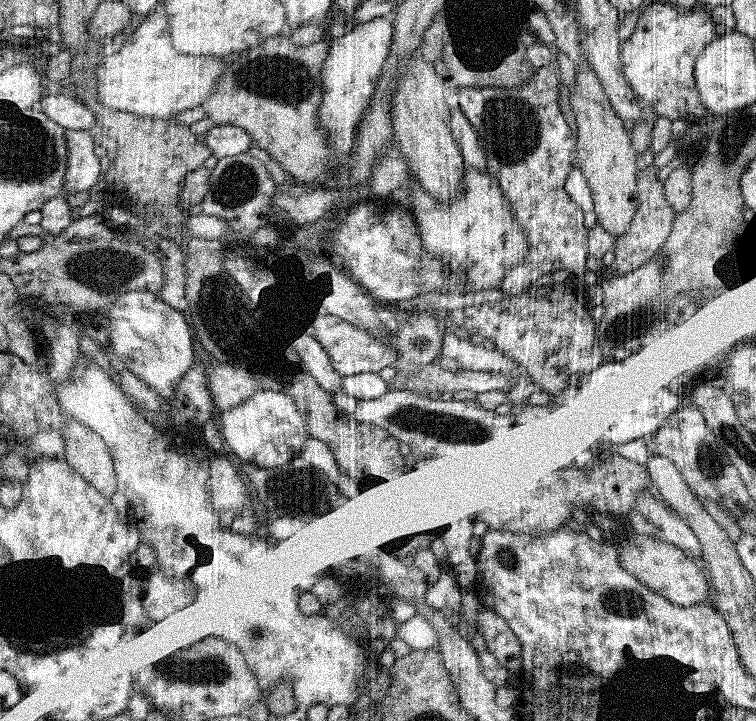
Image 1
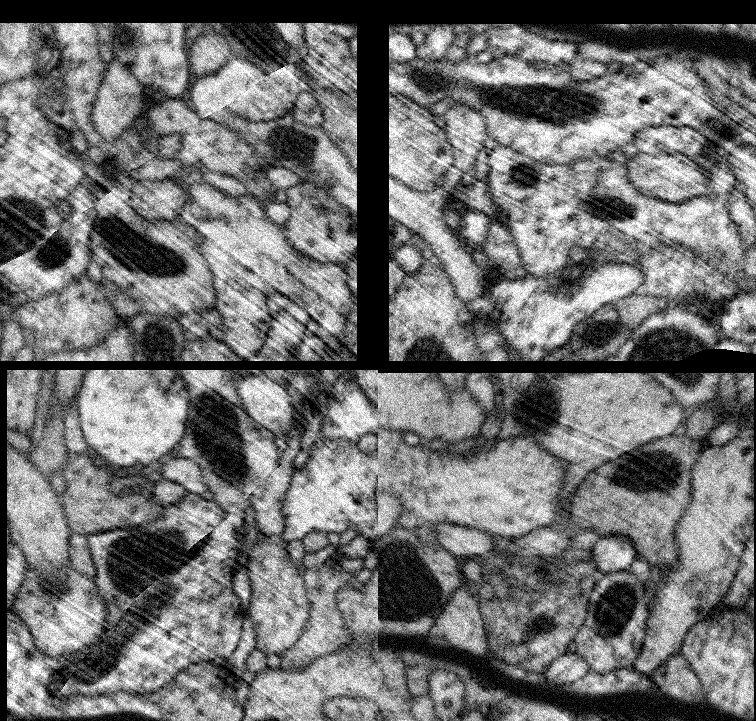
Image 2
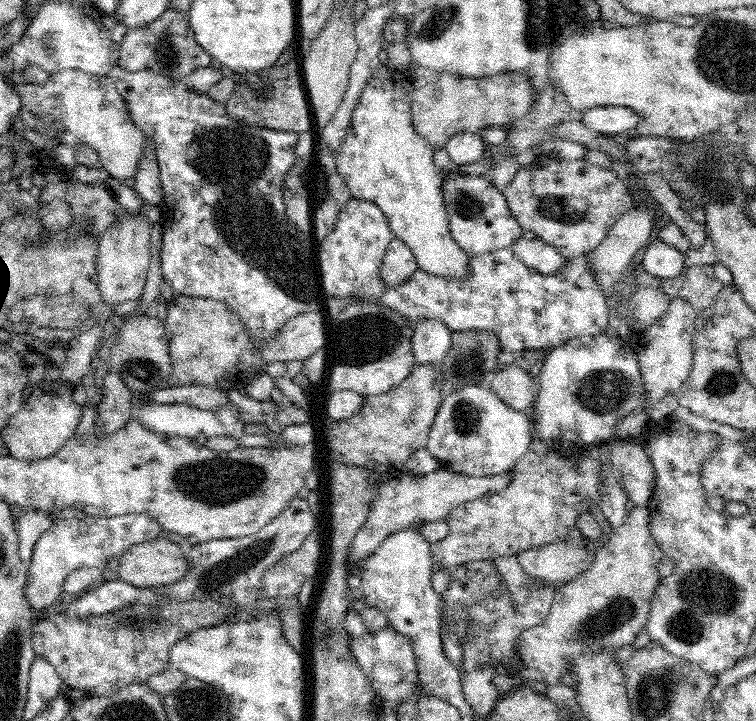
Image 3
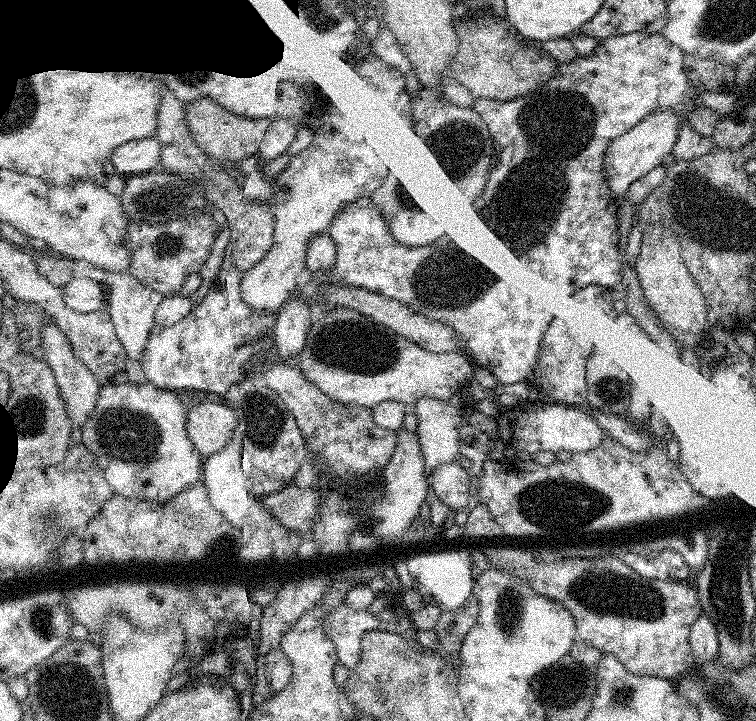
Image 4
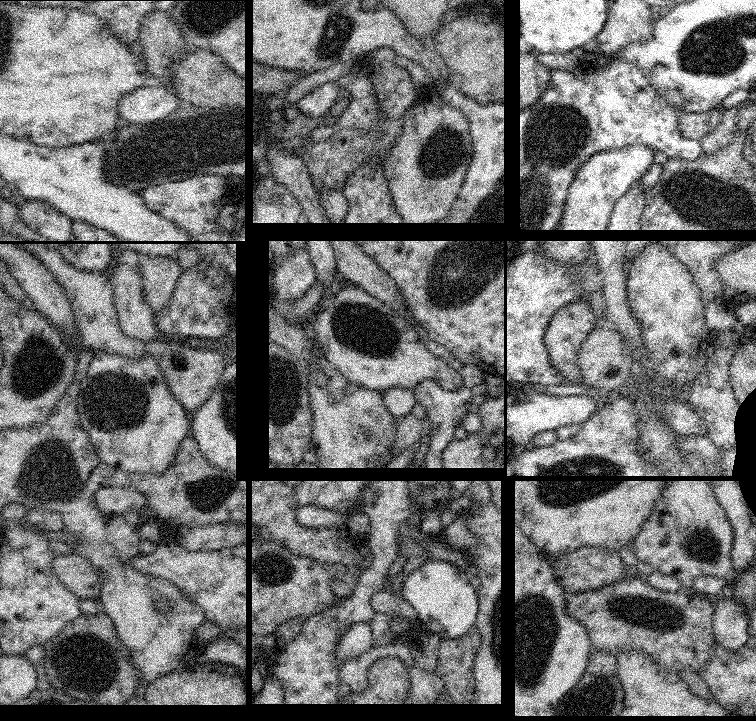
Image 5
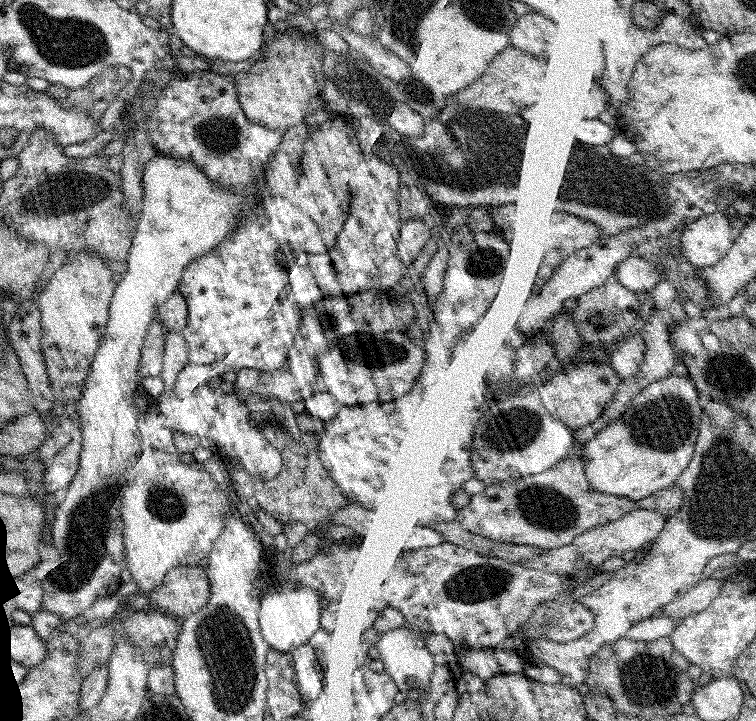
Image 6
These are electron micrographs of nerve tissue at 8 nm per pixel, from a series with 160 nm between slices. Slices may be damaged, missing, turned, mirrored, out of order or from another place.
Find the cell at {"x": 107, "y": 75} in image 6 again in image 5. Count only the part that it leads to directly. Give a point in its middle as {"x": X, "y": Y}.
{"x": 696, "y": 126}

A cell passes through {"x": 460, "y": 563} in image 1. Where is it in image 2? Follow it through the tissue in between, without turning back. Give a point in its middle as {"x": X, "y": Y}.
{"x": 465, "y": 129}

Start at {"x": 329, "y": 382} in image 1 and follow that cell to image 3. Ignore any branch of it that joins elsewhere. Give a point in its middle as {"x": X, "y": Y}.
{"x": 430, "y": 341}

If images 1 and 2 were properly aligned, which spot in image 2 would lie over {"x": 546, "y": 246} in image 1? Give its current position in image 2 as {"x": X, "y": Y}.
{"x": 189, "y": 635}

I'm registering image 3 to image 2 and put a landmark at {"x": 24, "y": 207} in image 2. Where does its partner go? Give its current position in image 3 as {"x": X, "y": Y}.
{"x": 689, "y": 568}

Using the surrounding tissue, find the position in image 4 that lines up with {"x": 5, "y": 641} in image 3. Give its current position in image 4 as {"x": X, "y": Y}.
{"x": 738, "y": 620}

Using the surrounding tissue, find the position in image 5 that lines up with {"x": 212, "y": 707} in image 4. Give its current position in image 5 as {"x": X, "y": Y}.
{"x": 217, "y": 692}

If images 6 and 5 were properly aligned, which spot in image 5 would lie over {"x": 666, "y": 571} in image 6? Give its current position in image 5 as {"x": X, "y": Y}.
{"x": 91, "y": 542}

